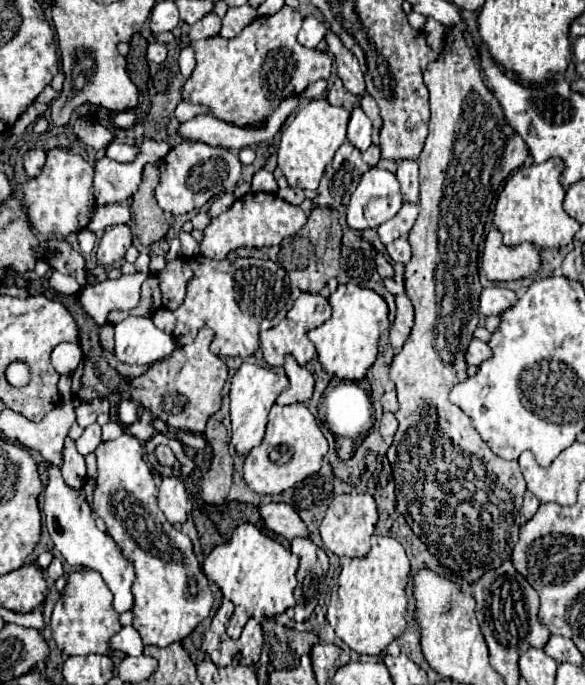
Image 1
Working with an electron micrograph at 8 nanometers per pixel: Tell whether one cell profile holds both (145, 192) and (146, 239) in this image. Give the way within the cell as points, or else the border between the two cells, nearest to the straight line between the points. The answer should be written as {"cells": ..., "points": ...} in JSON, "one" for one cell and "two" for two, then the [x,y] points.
{"cells":"one","points":[[151,216]]}

